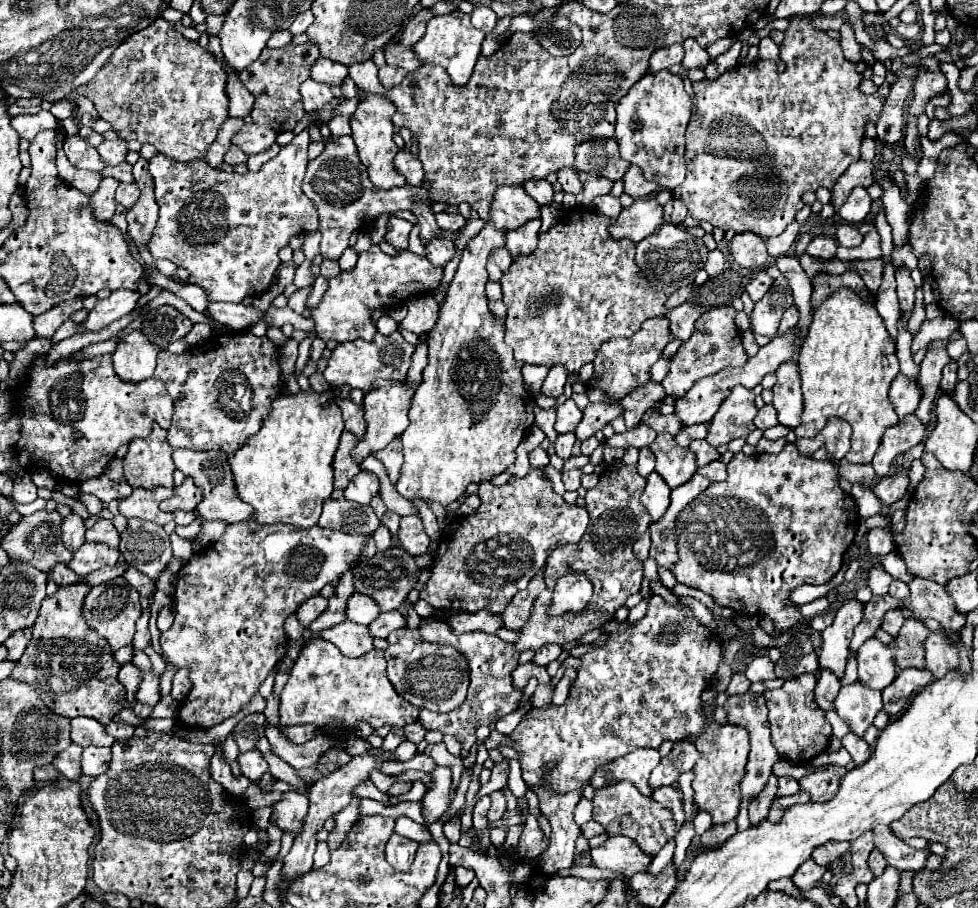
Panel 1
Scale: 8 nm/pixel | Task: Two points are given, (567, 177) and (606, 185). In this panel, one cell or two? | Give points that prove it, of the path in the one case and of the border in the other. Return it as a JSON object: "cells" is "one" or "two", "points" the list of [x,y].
{"cells":"two","points":[[576,195],[582,191],[582,183],[580,182],[577,171]]}

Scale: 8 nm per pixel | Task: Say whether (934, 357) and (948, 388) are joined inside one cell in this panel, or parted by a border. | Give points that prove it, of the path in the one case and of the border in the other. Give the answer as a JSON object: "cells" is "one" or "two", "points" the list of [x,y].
{"cells":"two","points":[[940,394],[939,381],[942,381],[942,370],[951,362],[951,360]]}

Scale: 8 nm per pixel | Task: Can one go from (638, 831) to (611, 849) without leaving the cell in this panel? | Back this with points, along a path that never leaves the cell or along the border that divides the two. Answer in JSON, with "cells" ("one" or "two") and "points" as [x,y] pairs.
{"cells":"two","points":[[609,836],[627,836],[634,840],[646,854],[650,854],[653,857]]}

